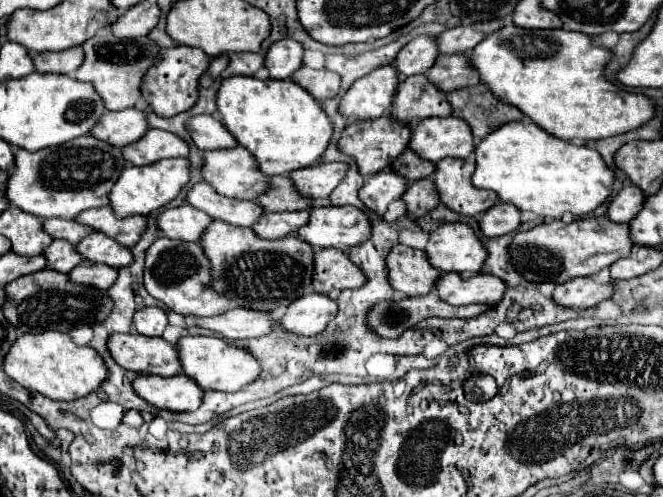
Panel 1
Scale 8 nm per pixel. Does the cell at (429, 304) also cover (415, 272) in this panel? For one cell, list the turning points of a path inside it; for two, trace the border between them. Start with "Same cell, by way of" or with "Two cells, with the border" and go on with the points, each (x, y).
Two cells, with the border (397, 294), (415, 297), (422, 296), (434, 291)

